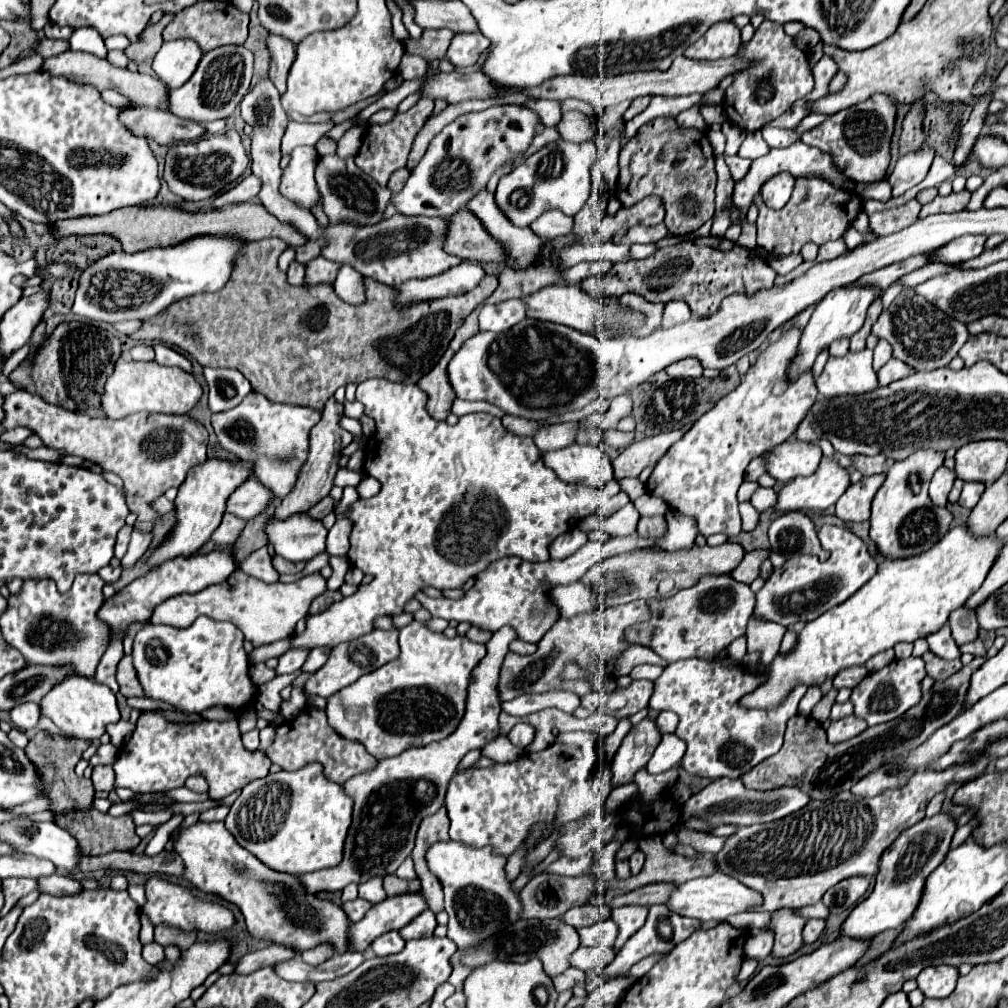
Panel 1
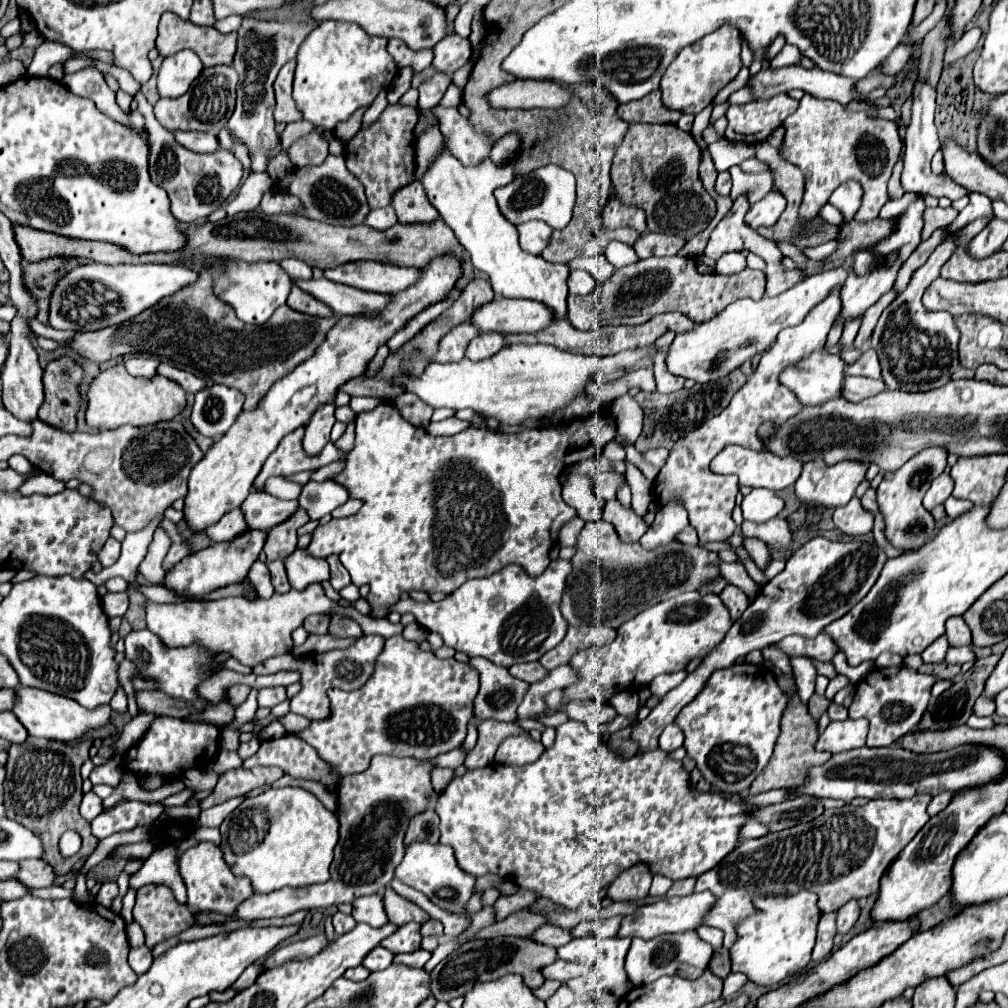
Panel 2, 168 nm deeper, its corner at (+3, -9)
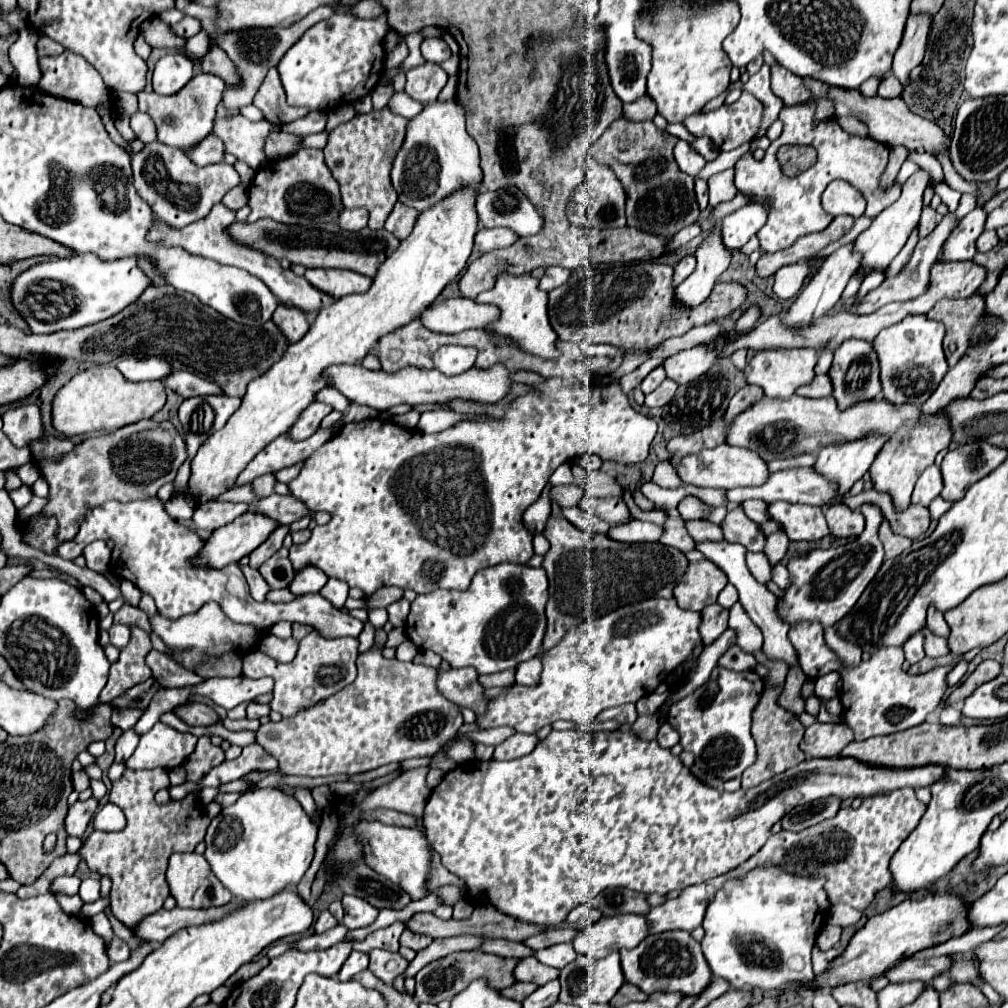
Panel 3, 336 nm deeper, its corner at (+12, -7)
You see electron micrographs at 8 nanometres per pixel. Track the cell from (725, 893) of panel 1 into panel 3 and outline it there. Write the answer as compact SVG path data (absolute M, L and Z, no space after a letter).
M620 914L612 918L600 918L596 924L590 924L572 940L576 954L606 958L606 954L622 948L636 948L648 936L646 916Z

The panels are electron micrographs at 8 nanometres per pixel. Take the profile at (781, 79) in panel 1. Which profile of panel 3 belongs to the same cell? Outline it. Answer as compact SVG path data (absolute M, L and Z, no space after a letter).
M742 92L742 96L734 104L730 104L730 106L724 104L712 112L698 112L698 114L694 114L694 118L686 118L684 126L692 136L708 136L718 150L728 152L728 150L734 150L756 136L760 120L762 120L762 112L764 112L762 102L758 102L748 92Z

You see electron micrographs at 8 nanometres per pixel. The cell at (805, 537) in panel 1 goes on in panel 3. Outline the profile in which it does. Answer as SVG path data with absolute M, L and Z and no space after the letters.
M740 506L726 514L720 528L722 528L726 542L738 542L738 544L746 546L750 552L762 552L764 550L766 536L758 530L758 524L754 524L744 514L744 510Z

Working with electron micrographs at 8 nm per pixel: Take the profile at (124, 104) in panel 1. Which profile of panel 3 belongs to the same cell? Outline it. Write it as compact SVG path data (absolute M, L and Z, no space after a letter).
M142 112L132 114L130 116L130 128L134 130L136 138L142 140L144 144L156 140L156 126L154 126L154 122L152 122L152 118L148 114L142 114Z

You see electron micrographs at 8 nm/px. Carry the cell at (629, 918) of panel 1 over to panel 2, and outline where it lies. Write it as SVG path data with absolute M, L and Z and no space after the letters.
M611 936L601 942L605 950L605 958L595 962L593 968L579 978L567 980L565 984L579 996L579 998L593 998L603 992L613 992L615 996L627 994L627 974L623 968L625 954L629 950L631 938L625 936Z

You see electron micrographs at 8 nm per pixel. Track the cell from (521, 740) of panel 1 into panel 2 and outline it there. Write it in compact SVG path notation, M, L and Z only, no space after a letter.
M521 734L521 736L509 736L501 742L497 754L495 754L495 762L497 764L527 764L533 762L535 758L541 756L543 752L543 744L535 742L529 734Z

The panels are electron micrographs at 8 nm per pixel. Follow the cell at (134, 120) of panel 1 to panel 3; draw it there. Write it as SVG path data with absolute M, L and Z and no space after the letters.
M210 134L198 146L194 146L190 158L194 160L196 166L208 166L214 162L222 162L224 160L224 144L214 134Z

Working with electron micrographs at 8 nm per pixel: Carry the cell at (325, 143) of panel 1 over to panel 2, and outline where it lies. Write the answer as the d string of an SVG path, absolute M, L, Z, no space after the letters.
M313 130L309 136L297 140L289 148L289 156L291 156L293 166L297 168L323 164L323 160L329 156L329 142L319 132Z

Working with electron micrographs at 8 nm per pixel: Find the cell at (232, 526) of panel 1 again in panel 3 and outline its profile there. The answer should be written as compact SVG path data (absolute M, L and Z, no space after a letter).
M204 502L196 508L192 520L196 528L216 530L242 516L248 508L250 508L248 504L238 504L238 502Z

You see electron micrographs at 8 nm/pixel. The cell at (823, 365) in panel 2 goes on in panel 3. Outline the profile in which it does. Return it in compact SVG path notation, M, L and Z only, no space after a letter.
M814 348L762 350L752 356L746 382L752 386L760 386L764 390L764 396L768 398L790 398L798 386L808 384L814 378L816 360L818 360L818 350Z

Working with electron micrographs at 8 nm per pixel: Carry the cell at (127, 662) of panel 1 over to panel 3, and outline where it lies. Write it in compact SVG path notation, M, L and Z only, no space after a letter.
M188 702L184 706L178 706L174 714L180 716L188 726L212 726L220 722L220 716L212 708L198 702Z

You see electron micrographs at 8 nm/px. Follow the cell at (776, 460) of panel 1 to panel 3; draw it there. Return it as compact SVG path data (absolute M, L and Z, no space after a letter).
M720 444L712 450L702 450L696 454L688 454L682 456L682 460L678 464L670 462L672 468L676 470L676 474L680 476L682 484L692 484L698 488L736 488L736 486L760 486L762 482L766 482L768 478L768 468L766 462L754 454L752 450L746 448L736 448L736 446L728 446L728 444Z

